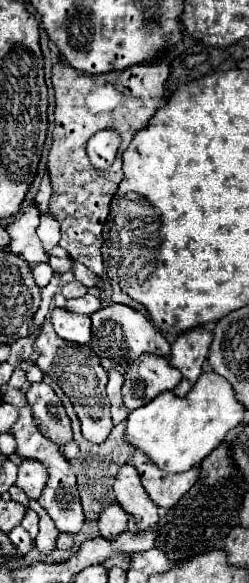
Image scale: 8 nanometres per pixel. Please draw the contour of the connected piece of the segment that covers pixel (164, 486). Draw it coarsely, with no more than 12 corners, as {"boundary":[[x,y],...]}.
{"boundary":[[135,451],[135,469],[157,507],[173,507],[195,485],[199,467],[169,475]]}

